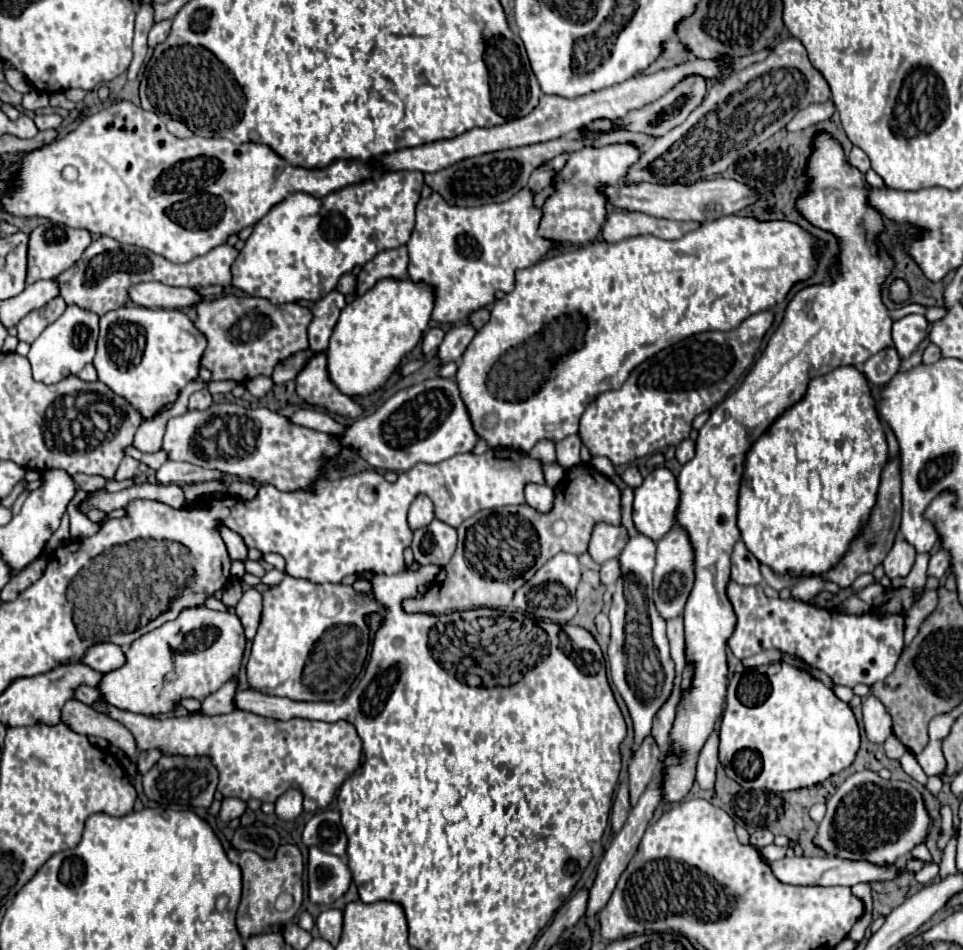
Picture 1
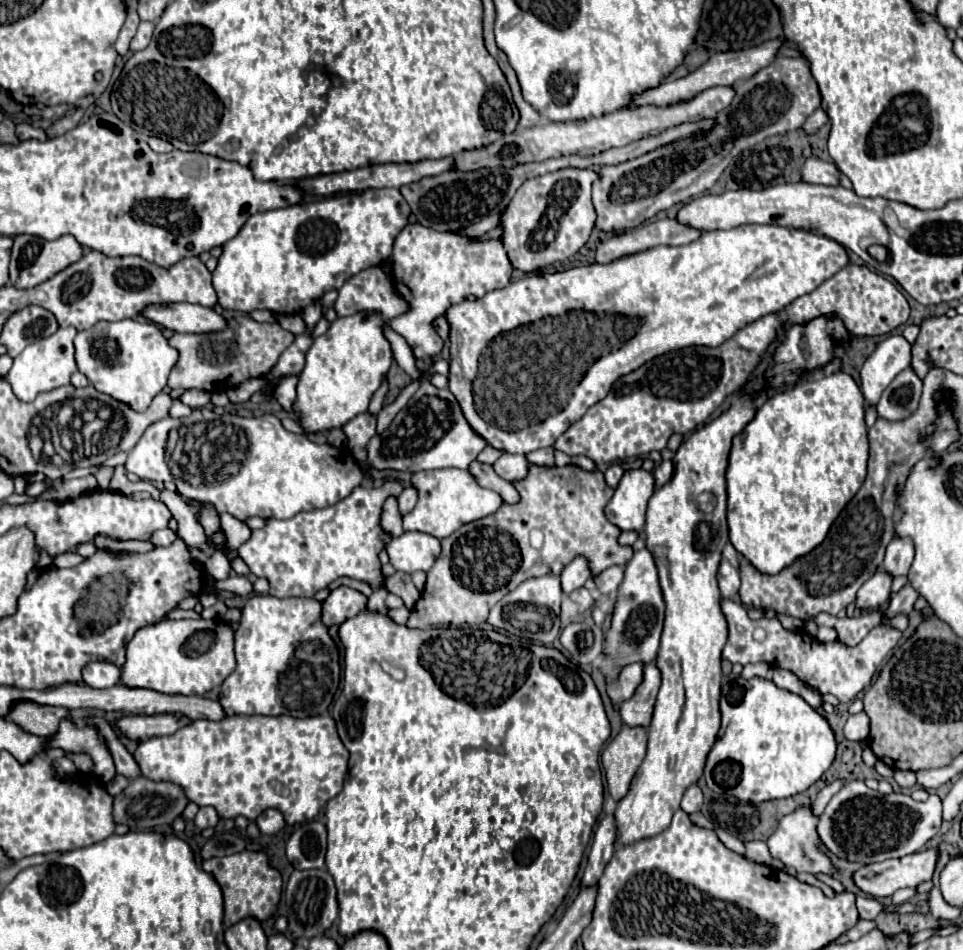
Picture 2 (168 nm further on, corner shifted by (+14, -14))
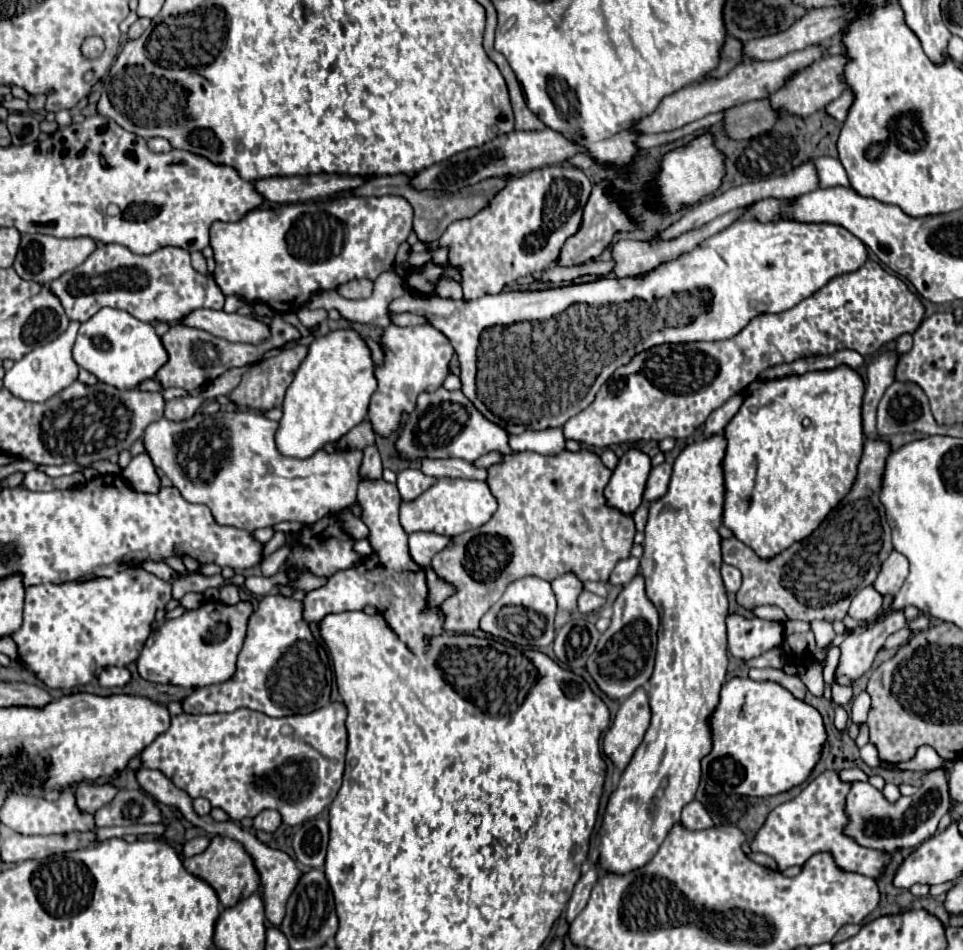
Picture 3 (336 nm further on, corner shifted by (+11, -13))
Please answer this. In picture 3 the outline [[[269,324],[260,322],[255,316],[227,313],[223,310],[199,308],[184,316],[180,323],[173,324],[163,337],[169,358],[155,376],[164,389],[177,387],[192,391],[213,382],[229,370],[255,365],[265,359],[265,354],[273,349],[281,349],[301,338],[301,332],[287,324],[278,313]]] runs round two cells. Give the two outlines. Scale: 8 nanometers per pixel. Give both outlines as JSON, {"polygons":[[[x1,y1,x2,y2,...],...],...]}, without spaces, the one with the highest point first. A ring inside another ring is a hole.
{"polygons":[[[199,308,184,316,180,323,209,332,229,342,258,344,270,336,269,327,255,316]],[[278,313,274,314,270,319,271,322,267,324,270,336,258,342,258,344,229,342,229,340,218,338,213,334,209,334,209,332,204,332,204,330,189,328,183,323,173,324,168,329,169,331,161,337,161,343,165,346,167,354,169,354,167,364,159,369,154,379,159,381,164,389,177,387,183,388,185,391,192,391,200,386,205,388,206,385,219,378,221,374,227,372,229,368,255,365,255,363,266,360,265,354,267,352,273,349,281,349,301,338,301,332,295,326,287,324]]]}

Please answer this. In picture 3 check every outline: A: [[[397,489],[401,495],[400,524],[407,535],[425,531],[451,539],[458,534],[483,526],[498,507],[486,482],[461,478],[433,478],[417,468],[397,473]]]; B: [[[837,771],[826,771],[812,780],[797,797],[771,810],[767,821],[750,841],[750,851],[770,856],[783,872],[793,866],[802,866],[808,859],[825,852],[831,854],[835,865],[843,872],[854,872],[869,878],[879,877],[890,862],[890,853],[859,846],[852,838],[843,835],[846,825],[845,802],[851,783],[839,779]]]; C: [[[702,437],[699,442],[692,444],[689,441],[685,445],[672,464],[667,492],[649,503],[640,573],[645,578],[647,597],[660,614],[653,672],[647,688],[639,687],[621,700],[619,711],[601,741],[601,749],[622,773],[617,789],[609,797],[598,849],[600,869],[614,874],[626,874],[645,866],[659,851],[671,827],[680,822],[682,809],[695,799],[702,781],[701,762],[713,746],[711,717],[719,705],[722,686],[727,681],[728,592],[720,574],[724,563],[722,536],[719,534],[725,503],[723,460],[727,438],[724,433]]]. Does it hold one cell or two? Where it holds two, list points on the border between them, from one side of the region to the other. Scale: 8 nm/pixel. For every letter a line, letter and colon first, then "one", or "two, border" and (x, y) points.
A: two, border (436, 479), (412, 501), (402, 502)
B: one
C: two, border (647, 688), (649, 724), (642, 742), (622, 773)

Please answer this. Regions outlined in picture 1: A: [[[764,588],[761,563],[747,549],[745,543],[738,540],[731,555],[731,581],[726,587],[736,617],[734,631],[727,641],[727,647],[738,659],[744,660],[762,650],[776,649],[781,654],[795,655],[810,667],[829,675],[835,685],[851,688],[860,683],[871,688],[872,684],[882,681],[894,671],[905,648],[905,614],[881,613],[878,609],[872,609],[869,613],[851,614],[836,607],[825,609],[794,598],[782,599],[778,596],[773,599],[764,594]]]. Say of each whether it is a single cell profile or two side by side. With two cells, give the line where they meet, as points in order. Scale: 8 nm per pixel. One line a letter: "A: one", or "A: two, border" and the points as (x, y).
A: two, border (731, 581), (734, 580), (742, 585), (756, 585), (758, 583), (763, 585)

